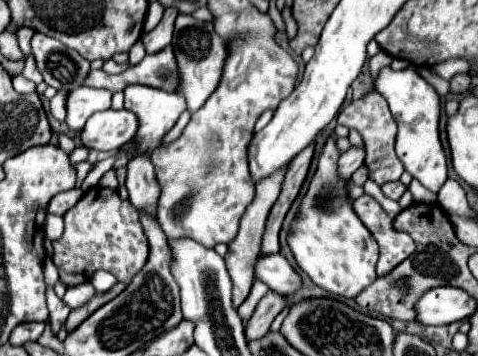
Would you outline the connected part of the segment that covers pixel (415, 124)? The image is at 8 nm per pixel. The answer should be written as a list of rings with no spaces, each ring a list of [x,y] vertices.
[[[384,66],[378,76],[374,78],[374,90],[380,92],[398,122],[398,138],[396,138],[396,154],[402,160],[404,168],[422,182],[428,190],[438,192],[442,184],[448,178],[446,168],[446,154],[440,144],[438,134],[438,120],[440,120],[440,98],[434,92],[434,88],[410,66],[406,70],[392,70],[390,66]]]

